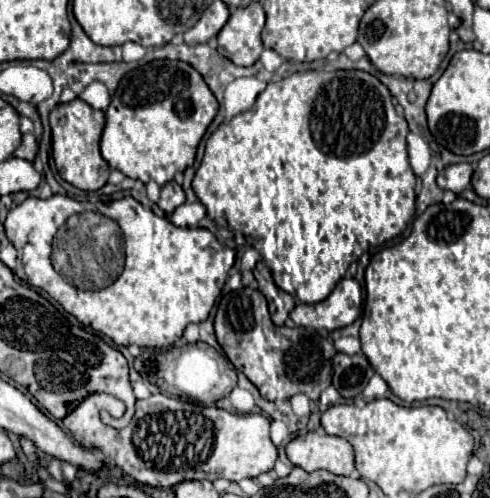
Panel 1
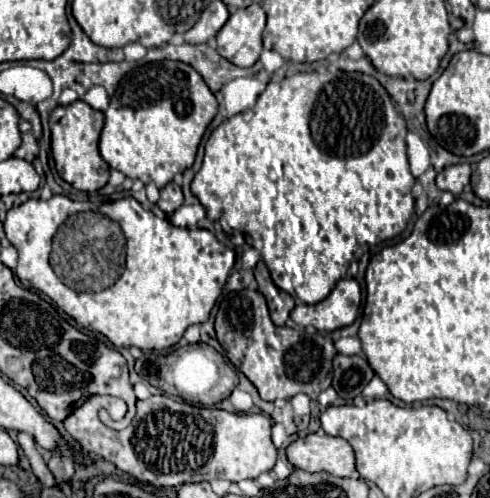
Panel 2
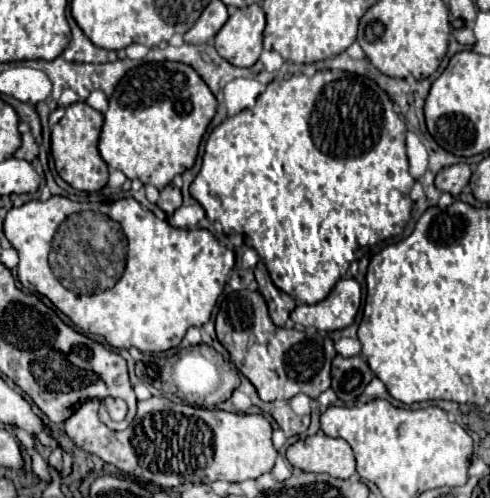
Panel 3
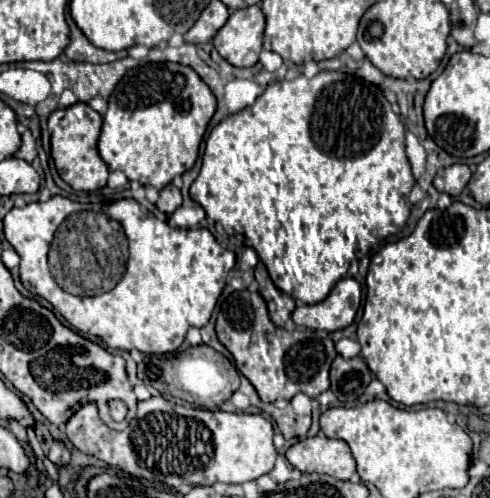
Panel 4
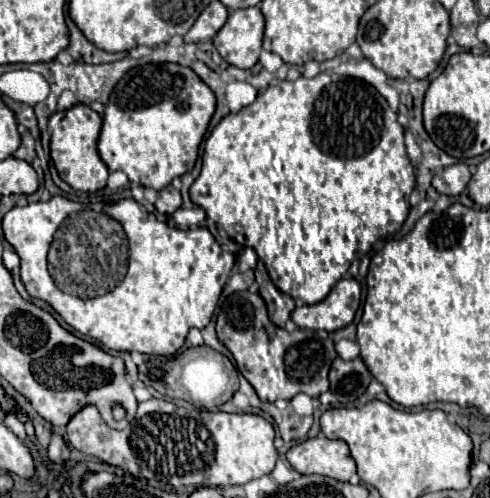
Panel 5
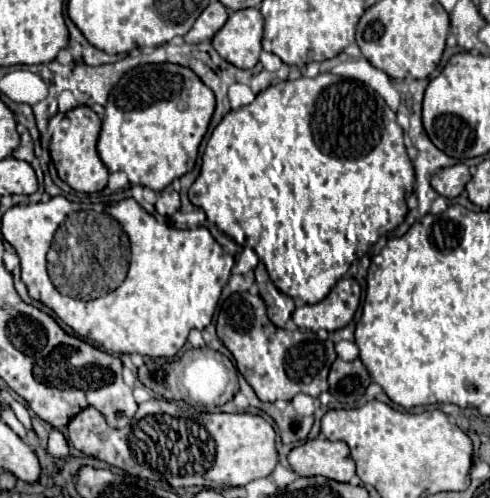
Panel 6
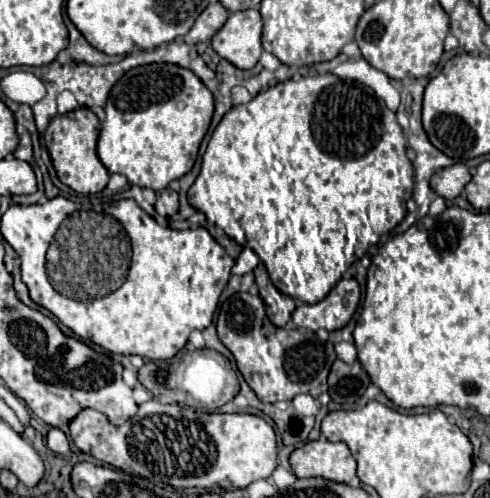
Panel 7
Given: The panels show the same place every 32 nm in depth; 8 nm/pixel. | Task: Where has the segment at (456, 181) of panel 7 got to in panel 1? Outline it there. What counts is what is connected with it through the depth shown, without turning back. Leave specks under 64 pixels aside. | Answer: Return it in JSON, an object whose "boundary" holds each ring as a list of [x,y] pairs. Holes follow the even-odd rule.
{"boundary":[[[452,164],[444,172],[438,174],[436,182],[442,190],[450,190],[454,194],[460,194],[470,184],[470,176],[472,176],[470,164]]]}

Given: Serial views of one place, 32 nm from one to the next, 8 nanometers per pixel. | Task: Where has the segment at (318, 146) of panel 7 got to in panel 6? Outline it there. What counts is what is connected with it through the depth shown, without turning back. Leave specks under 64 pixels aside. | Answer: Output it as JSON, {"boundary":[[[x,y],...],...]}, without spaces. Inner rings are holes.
{"boundary":[[[326,72],[326,74],[318,74],[316,78],[300,76],[298,80],[276,82],[272,86],[268,86],[264,92],[260,92],[254,98],[254,102],[250,102],[238,110],[230,110],[222,118],[222,122],[214,128],[214,132],[208,140],[206,152],[202,156],[200,176],[190,186],[188,198],[196,208],[204,210],[208,222],[222,228],[240,246],[252,248],[260,256],[260,260],[266,264],[266,270],[268,270],[274,286],[280,292],[292,296],[296,308],[300,308],[304,304],[316,304],[316,302],[324,300],[324,296],[334,288],[334,284],[346,274],[350,264],[358,256],[364,256],[368,252],[368,248],[378,242],[378,238],[392,232],[406,218],[406,212],[408,212],[406,200],[412,194],[412,188],[414,188],[414,166],[406,154],[404,132],[396,122],[396,114],[386,106],[386,102],[370,86],[366,86],[358,80],[348,80],[348,78],[340,78],[336,74]]]}

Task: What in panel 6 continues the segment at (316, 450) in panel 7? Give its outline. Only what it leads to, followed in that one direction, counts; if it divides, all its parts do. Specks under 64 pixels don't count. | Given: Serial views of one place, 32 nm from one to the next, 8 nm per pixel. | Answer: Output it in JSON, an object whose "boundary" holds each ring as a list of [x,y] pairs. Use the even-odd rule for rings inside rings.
{"boundary":[[[326,438],[308,440],[302,446],[296,446],[288,454],[288,462],[298,476],[324,476],[336,482],[350,482],[356,476],[356,462],[350,456],[350,450],[344,442],[330,442]]]}

